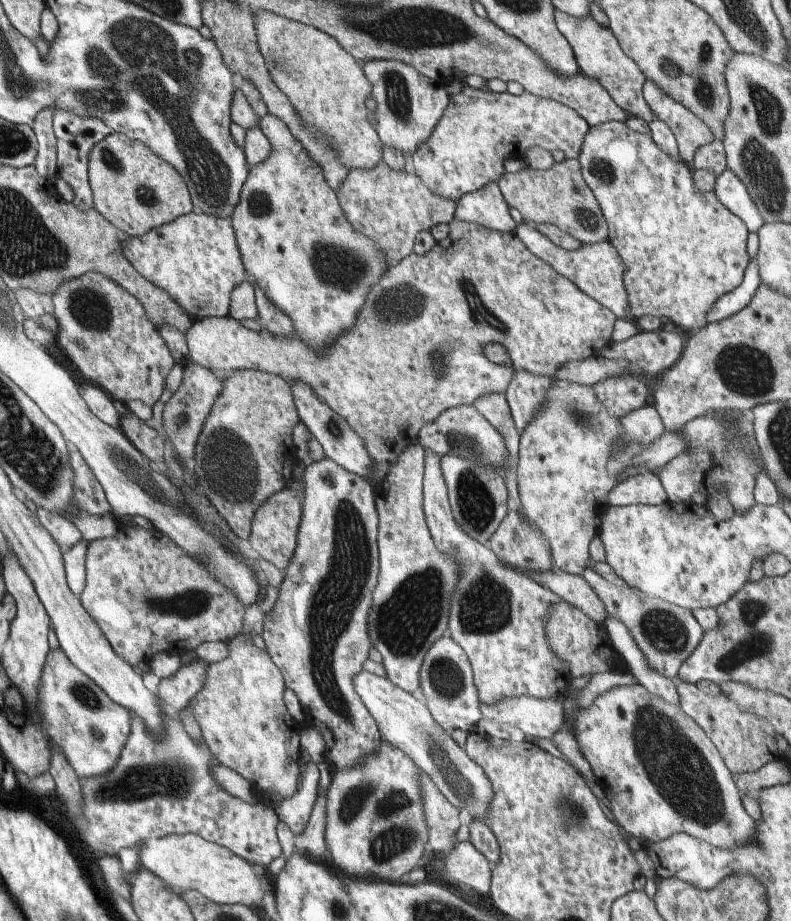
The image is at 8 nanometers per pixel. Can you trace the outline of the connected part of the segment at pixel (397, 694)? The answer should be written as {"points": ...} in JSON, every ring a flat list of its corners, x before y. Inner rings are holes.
{"points":[[360,670,351,680,353,690,361,698,365,708,375,721,380,738,391,746,402,750,412,762,435,784,441,791,441,796,457,810,465,809,471,820,483,820,487,816,487,806,493,798,491,782,483,774,483,770,473,760,469,760,465,751,457,746,448,732,444,731,431,718,429,711,424,716,417,716,415,700,393,686,385,677,378,677,367,671]]}

